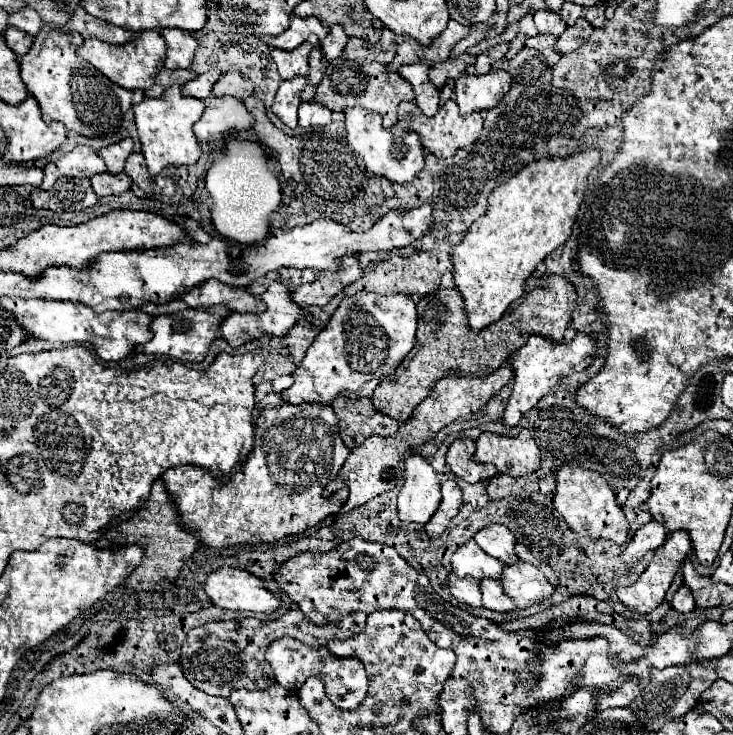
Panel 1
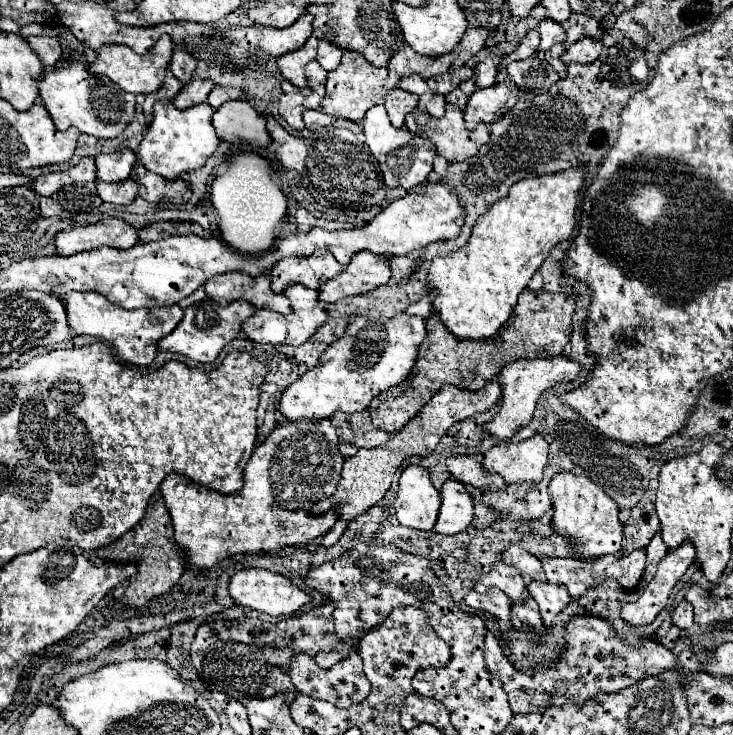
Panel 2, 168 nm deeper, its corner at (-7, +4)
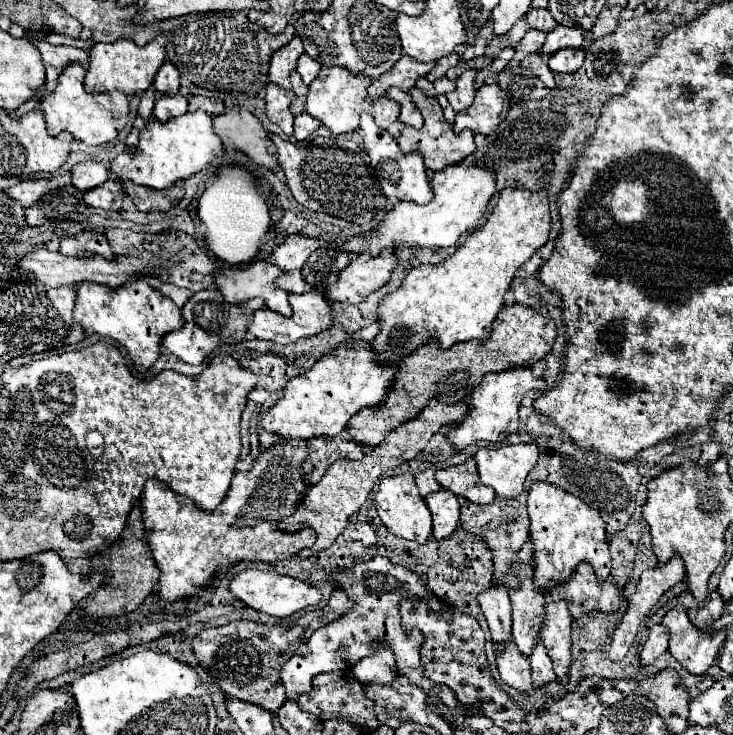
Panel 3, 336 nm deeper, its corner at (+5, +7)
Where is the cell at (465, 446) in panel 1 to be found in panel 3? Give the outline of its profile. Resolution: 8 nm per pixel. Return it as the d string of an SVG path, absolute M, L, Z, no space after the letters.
M472 457L462 465L436 471L436 481L444 489L450 489L454 495L464 497L476 505L488 505L496 497L496 493L492 493L492 489L488 489L486 485L480 483L478 469L476 469L476 463Z

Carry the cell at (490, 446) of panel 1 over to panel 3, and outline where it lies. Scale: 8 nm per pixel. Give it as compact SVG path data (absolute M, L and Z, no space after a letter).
M534 443L504 445L494 449L480 449L476 453L480 481L496 491L496 495L512 499L524 491L524 479L538 461Z

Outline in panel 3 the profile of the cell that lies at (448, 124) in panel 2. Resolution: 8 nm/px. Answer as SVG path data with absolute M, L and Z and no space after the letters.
M412 87L412 89L410 89L410 97L412 97L414 105L420 109L422 117L424 117L424 127L422 127L422 129L402 127L400 137L398 137L398 145L400 145L400 149L402 149L404 153L414 153L414 151L420 153L422 159L424 159L426 169L430 169L430 171L436 173L436 171L442 171L442 169L448 167L448 165L454 165L454 163L464 161L464 159L476 149L476 145L474 145L474 133L468 133L468 129L466 129L466 131L462 131L460 135L456 135L456 133L452 131L452 125L448 125L448 123L444 121L444 117L442 117L442 107L438 105L438 101L436 101L434 97L426 97L418 87Z

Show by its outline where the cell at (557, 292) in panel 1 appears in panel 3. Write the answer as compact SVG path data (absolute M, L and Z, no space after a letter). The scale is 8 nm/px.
M510 305L502 307L498 317L494 319L492 335L480 343L480 351L476 339L468 343L456 343L446 351L442 351L436 341L422 345L412 355L408 355L404 363L398 365L396 377L382 405L378 405L376 409L362 409L348 421L346 429L350 433L350 439L364 447L376 447L398 425L410 421L412 417L418 417L418 413L428 405L430 399L438 399L446 405L466 401L466 397L472 393L474 387L480 385L486 373L500 373L512 367L532 367L536 361L544 359L550 353L554 339L556 325L550 319L542 317L532 307Z

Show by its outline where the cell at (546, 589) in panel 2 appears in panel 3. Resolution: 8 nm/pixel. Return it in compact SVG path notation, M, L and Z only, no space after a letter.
M548 601L546 605L546 623L542 627L542 643L548 651L548 657L554 663L556 677L566 683L572 665L572 615L564 601Z

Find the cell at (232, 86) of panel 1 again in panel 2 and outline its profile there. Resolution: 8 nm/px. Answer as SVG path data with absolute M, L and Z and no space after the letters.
M216 86L208 96L208 102L212 108L220 108L226 100L248 100L248 94L232 86Z

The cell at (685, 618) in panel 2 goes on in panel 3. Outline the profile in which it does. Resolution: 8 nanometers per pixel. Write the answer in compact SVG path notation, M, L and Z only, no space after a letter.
M654 625L650 629L648 641L644 643L644 647L640 651L640 665L642 667L652 665L666 649L668 649L668 631L664 629L664 625Z

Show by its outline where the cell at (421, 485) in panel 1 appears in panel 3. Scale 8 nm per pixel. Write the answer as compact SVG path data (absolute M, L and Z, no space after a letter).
M404 473L404 475L396 475L396 477L386 477L380 487L378 493L374 495L376 501L376 511L384 523L384 527L402 537L402 539L410 539L416 543L426 543L430 539L432 533L432 521L430 521L430 513L428 507L424 505L424 499L418 493L418 487L414 483L414 475L412 473Z

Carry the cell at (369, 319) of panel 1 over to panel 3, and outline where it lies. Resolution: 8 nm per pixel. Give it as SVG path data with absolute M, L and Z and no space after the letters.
M348 339L330 355L316 361L310 371L288 381L284 397L278 399L278 403L262 417L262 427L284 439L334 437L360 409L376 407L384 401L394 373L396 367L380 369L380 365L372 365L370 343L362 339Z

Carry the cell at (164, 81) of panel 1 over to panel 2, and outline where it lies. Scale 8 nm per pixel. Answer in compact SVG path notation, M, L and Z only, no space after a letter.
M168 70L162 88L156 90L156 92L152 92L152 94L146 94L146 100L144 100L144 106L142 106L146 120L148 122L152 120L152 106L154 106L156 100L172 100L180 90L182 90L182 82Z

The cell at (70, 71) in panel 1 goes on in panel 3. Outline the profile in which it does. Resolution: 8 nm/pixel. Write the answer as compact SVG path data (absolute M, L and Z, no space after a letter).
M70 65L70 69L64 69L64 73L60 75L56 91L42 101L48 133L56 137L62 131L68 131L74 135L74 139L90 147L110 143L128 123L128 113L130 113L128 99L120 91L92 95L84 89L84 77L86 77L86 69L82 65Z

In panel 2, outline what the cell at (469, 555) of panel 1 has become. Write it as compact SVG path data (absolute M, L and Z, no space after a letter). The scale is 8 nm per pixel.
M496 558L492 568L476 582L474 590L478 590L480 594L486 594L486 590L490 586L500 588L512 600L522 600L526 584L524 584L520 572L512 564L506 564L502 558Z

